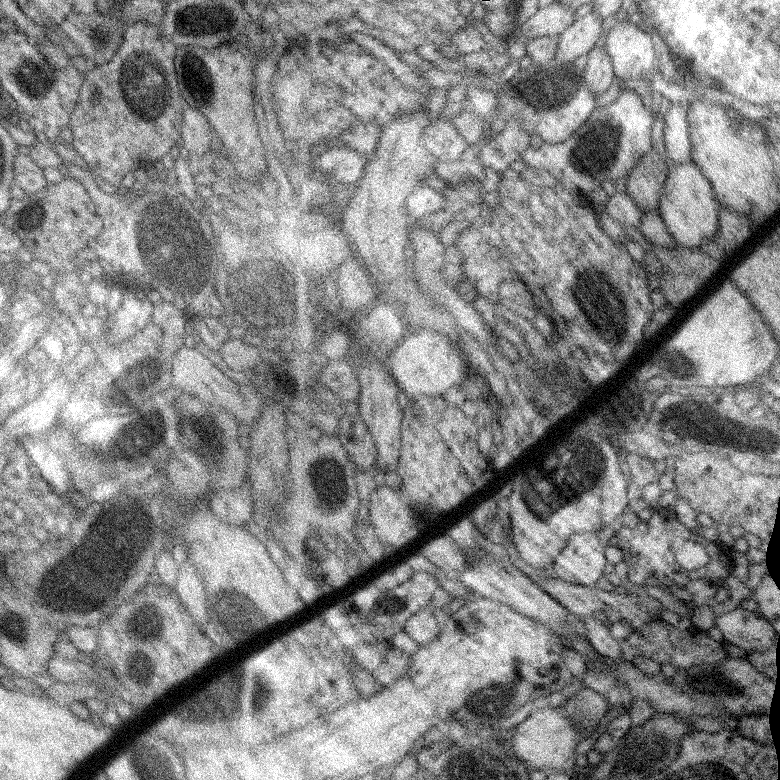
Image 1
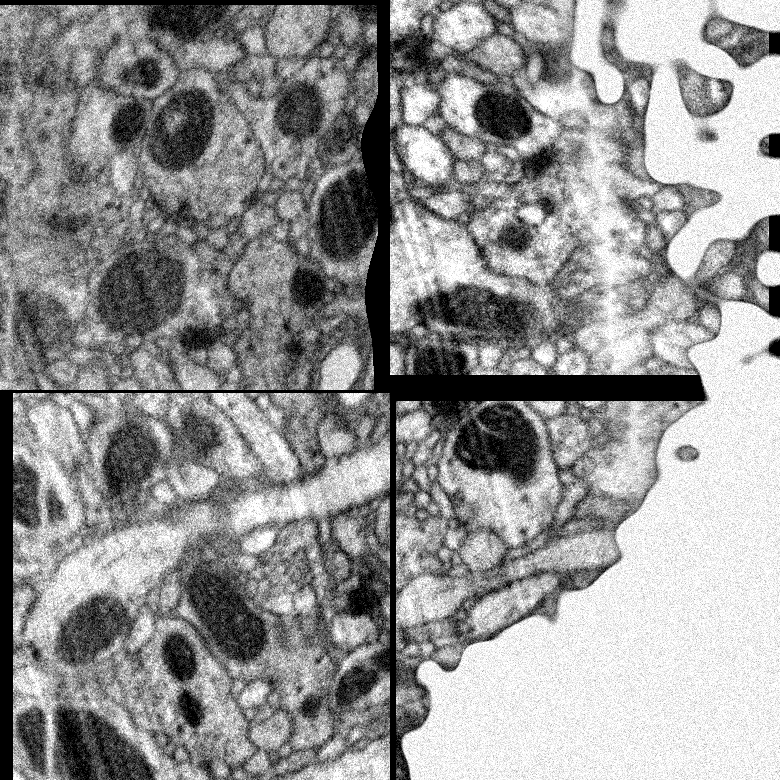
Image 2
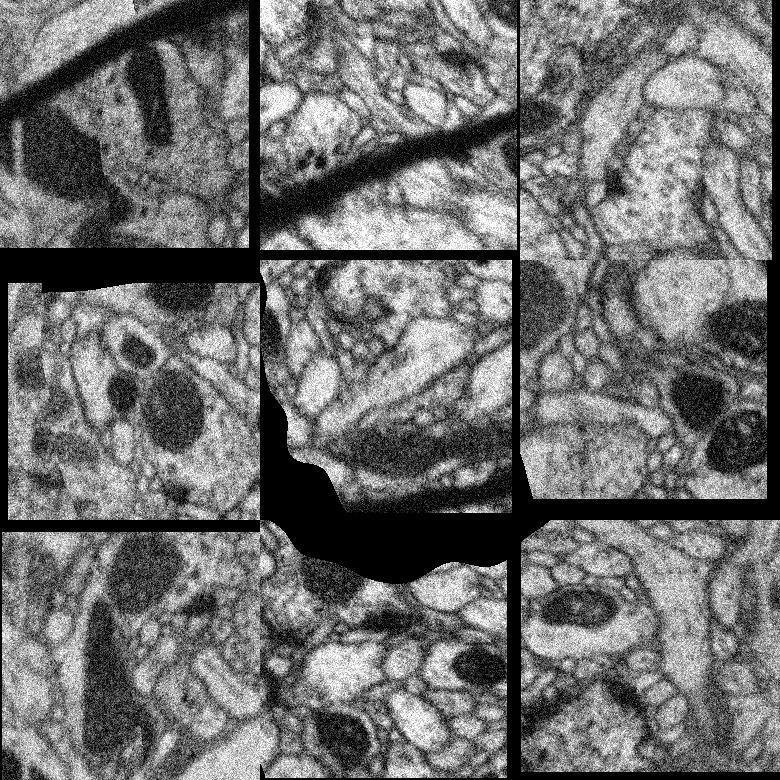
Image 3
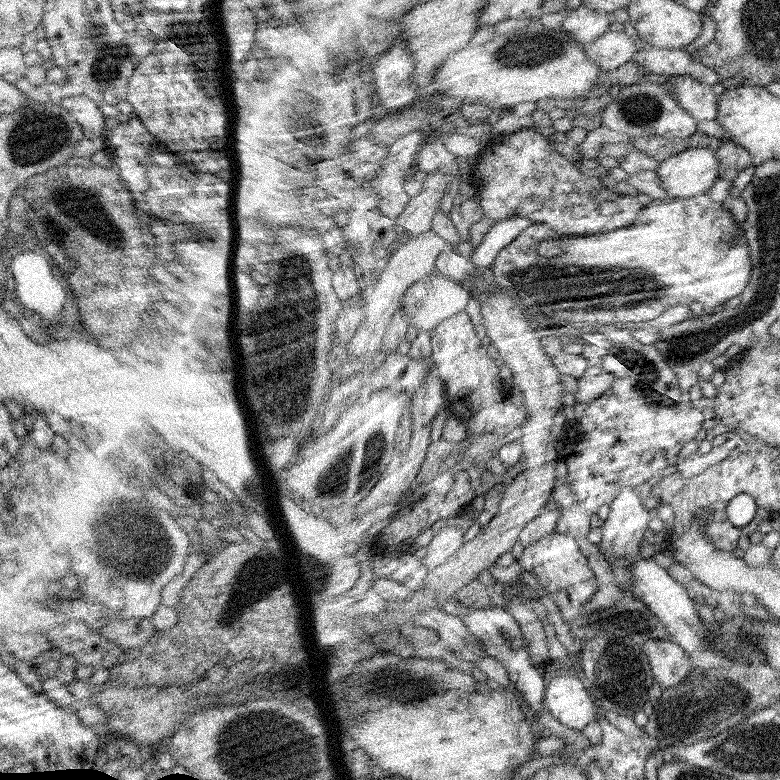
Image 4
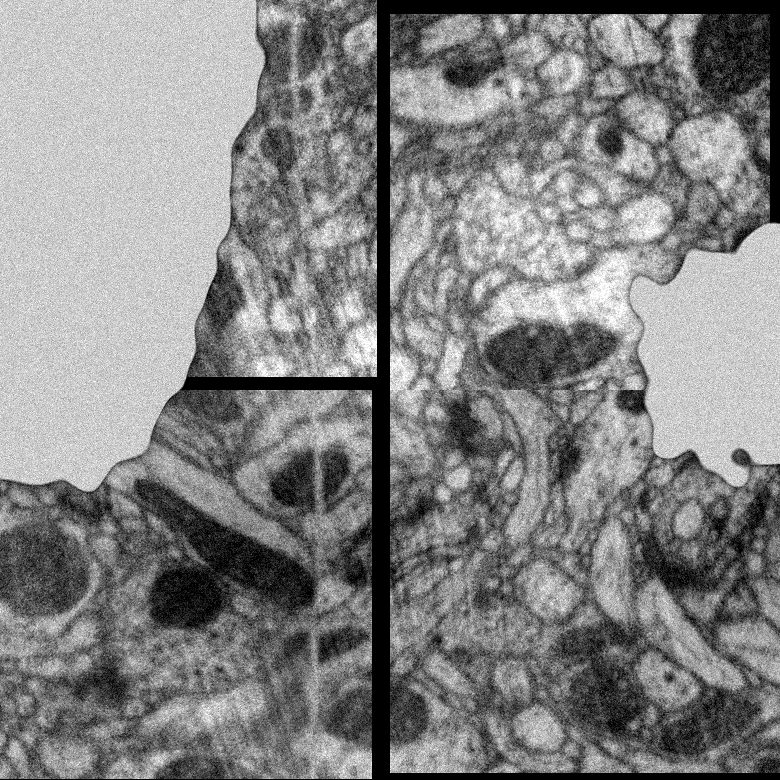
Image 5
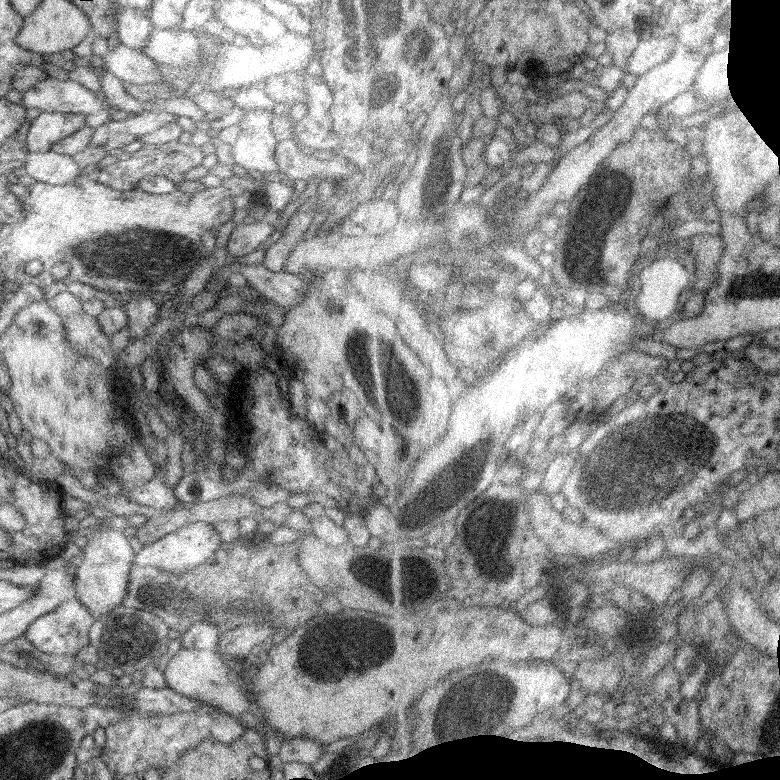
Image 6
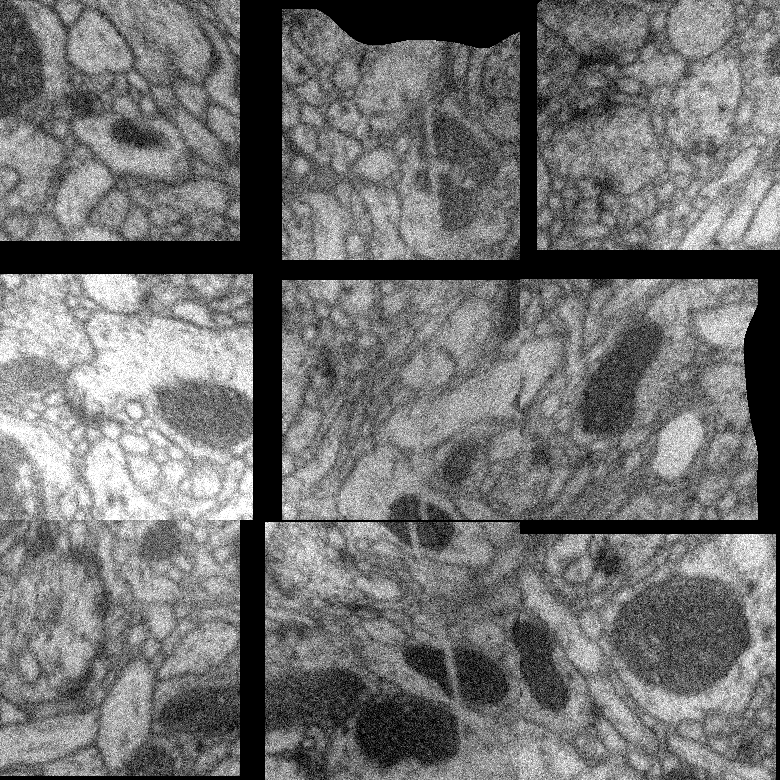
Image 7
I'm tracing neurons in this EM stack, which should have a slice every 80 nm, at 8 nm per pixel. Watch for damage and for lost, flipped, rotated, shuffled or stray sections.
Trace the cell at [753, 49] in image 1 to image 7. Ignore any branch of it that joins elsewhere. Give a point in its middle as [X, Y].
[2, 50]

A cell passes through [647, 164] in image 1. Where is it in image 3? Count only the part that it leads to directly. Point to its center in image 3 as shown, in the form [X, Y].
[454, 703]

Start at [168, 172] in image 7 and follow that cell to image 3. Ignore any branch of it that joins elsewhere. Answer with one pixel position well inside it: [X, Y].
[400, 661]

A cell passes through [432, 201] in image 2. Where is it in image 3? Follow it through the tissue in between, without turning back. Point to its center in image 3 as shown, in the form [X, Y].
[455, 755]

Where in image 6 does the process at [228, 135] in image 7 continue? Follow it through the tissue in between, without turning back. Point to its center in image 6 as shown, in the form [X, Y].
[170, 48]

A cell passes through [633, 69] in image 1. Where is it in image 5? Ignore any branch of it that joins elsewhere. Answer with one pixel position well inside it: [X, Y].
[622, 39]

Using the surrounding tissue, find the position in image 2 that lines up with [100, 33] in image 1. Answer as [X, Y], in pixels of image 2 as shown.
[237, 69]

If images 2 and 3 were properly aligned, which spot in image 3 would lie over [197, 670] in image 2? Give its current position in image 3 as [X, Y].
[170, 91]

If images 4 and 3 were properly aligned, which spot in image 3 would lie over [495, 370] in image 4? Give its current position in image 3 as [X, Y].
[632, 169]

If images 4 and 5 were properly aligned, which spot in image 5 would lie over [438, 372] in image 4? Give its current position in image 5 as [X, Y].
[425, 412]

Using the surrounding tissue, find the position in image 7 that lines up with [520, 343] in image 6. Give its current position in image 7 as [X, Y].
[535, 498]

